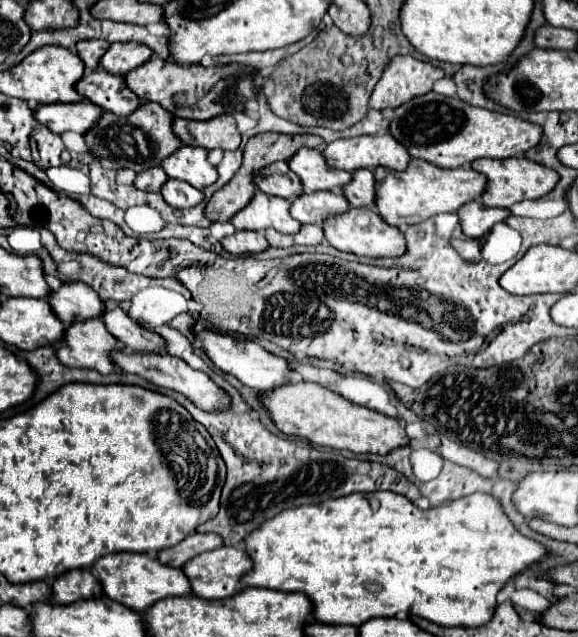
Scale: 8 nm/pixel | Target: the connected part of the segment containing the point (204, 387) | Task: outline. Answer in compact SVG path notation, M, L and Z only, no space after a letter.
M113 352L113 360L115 364L129 374L137 374L141 378L145 378L147 382L159 386L159 388L169 388L175 390L179 394L183 394L185 398L189 398L197 408L201 408L203 412L225 412L231 406L231 396L219 388L205 372L193 370L189 364L185 364L181 358L169 356L169 354L139 354L139 352Z

